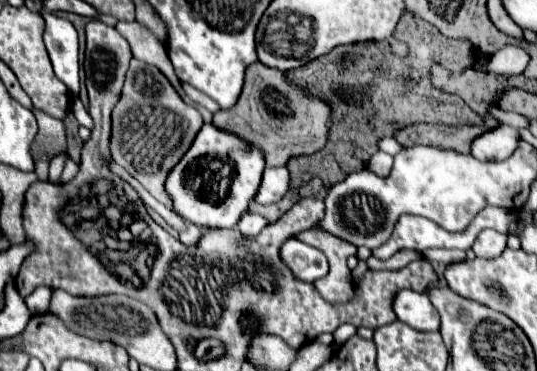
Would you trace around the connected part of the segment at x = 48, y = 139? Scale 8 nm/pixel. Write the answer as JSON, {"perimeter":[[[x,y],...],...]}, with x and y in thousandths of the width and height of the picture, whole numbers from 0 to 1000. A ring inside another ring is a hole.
{"perimeter":[[[61,288],[58,299],[61,299],[61,310],[69,321],[69,337],[73,337],[69,369],[58,385],[58,423],[61,423],[61,434],[69,429],[73,412],[88,418],[91,429],[99,429],[102,418],[110,418],[102,426],[121,429],[121,418],[114,415],[125,407],[125,375],[121,375],[121,337],[117,337],[117,326],[91,315],[84,299],[76,299],[69,288]]]}

